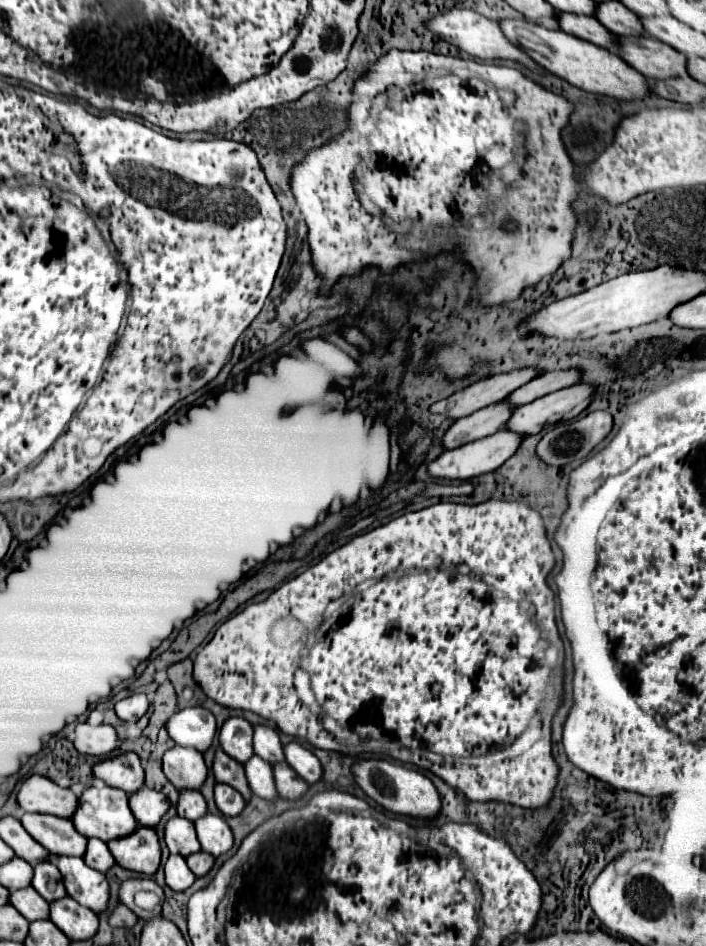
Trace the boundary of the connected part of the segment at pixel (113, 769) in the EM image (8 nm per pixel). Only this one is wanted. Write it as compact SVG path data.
M121 753L117 757L99 761L93 765L93 775L103 779L107 785L123 789L125 793L135 793L143 787L143 767L137 753Z

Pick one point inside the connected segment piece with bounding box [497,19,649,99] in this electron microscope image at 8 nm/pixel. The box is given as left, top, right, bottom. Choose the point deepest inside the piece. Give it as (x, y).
(587, 66)

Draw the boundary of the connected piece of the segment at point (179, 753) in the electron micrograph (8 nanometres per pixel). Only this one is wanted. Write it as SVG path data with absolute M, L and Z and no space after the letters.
M175 745L163 753L163 773L177 789L199 789L207 777L207 767L197 749Z

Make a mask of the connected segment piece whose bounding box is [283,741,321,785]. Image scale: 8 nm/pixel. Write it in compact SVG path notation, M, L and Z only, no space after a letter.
M291 741L291 743L285 743L283 747L283 753L285 753L285 759L287 763L299 773L299 777L303 777L309 785L315 783L319 777L321 777L321 763L319 759L301 743L297 741Z

